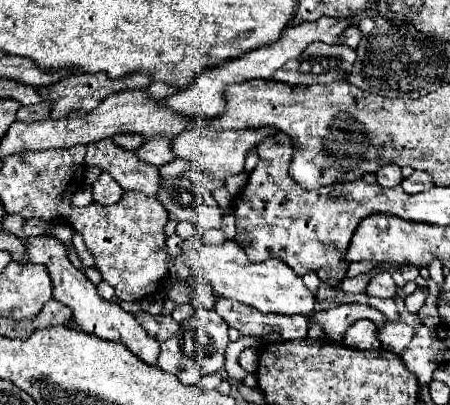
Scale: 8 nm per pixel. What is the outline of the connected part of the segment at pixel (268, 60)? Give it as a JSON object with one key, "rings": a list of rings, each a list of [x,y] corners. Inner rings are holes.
{"rings":[[[320,17],[318,21],[310,21],[310,23],[300,23],[300,25],[288,25],[280,39],[274,41],[272,45],[264,45],[260,49],[248,51],[236,59],[230,59],[222,65],[216,65],[212,69],[206,69],[188,89],[184,89],[182,93],[176,93],[174,97],[164,99],[162,103],[178,113],[184,115],[192,115],[192,117],[216,117],[220,113],[224,113],[224,89],[232,83],[242,83],[242,81],[252,81],[252,79],[268,79],[274,71],[278,71],[288,59],[300,57],[300,53],[306,49],[306,45],[314,43],[314,41],[322,41],[326,45],[340,45],[340,37],[342,33],[350,27],[348,19],[336,19],[336,17]]]}

